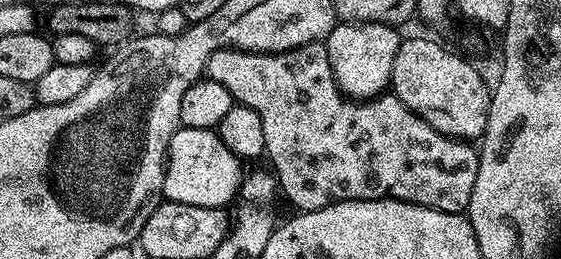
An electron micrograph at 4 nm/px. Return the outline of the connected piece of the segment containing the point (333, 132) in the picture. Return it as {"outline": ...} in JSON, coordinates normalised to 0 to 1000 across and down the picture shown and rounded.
{"outline":[[[581,166],[545,170],[513,201],[430,201],[424,185],[396,185],[376,212],[365,278],[408,347],[417,398],[444,409],[462,444],[472,502],[469,583],[474,614],[483,614],[496,737],[503,753],[506,741],[533,819],[572,811],[610,772],[686,772],[701,749],[722,749],[740,656],[750,664],[750,649],[765,649],[758,625],[768,625],[768,610],[790,618],[790,587],[818,587],[840,672],[854,653],[852,583],[838,552],[788,525],[765,471],[731,432],[704,367],[677,363],[660,386],[611,367],[590,286]]]}

